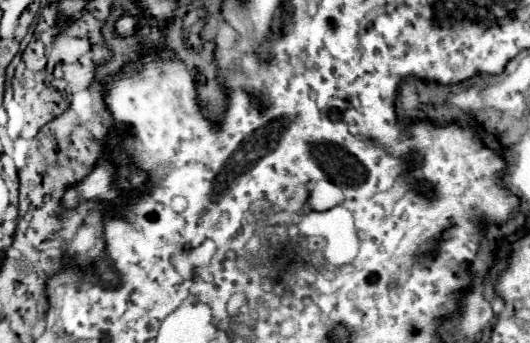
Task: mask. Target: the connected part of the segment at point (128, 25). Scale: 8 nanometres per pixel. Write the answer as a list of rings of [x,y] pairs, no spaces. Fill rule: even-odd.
[[[122,17],[116,23],[116,33],[120,33],[120,35],[132,35],[136,23],[138,23],[138,17]]]

